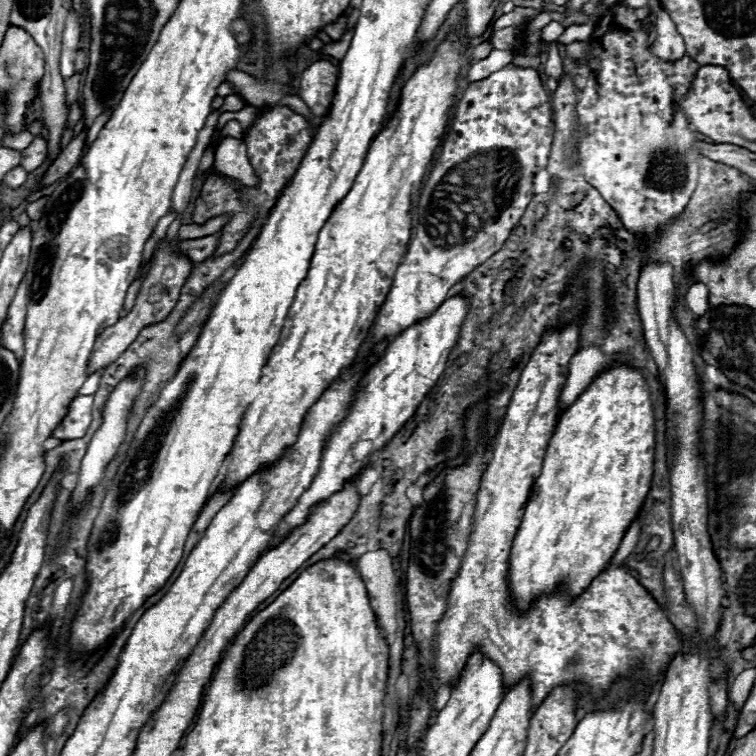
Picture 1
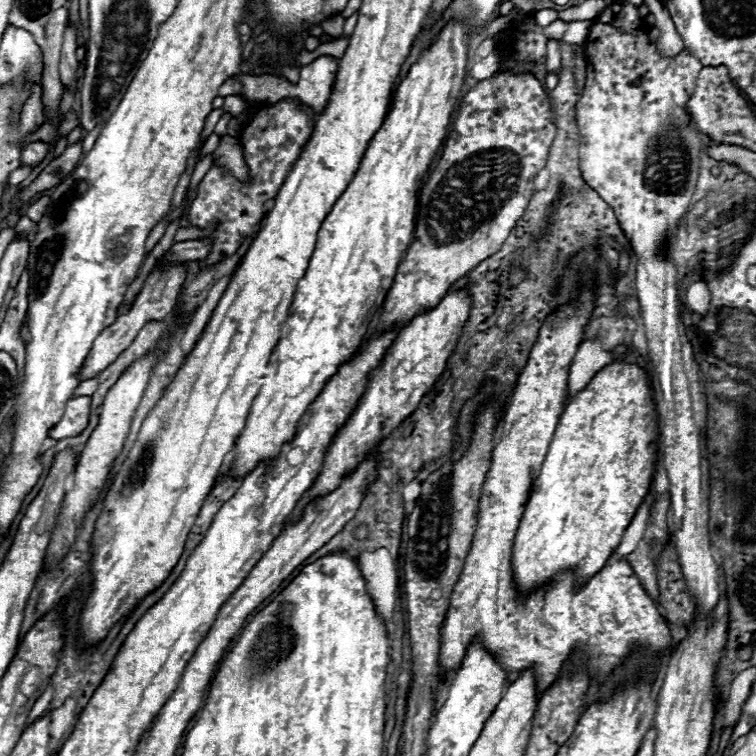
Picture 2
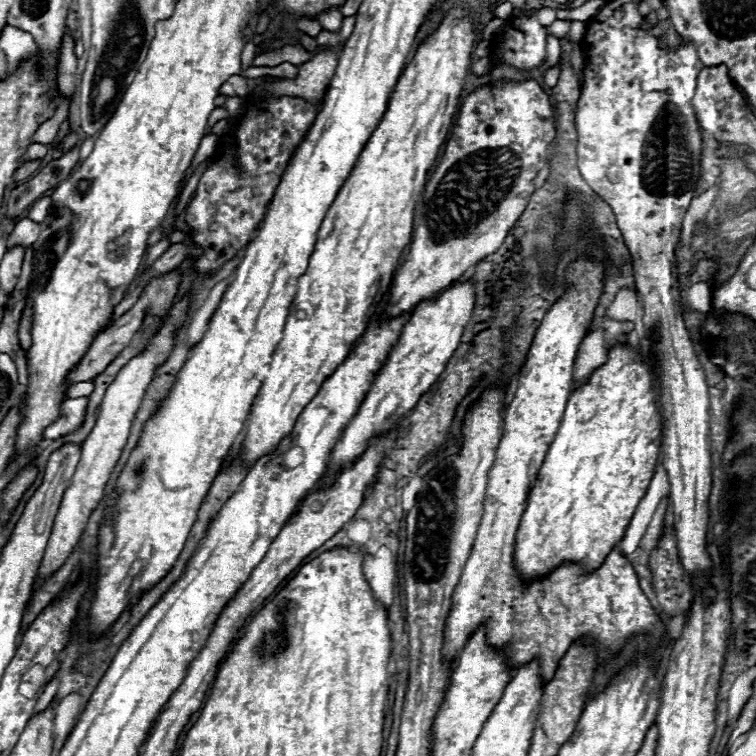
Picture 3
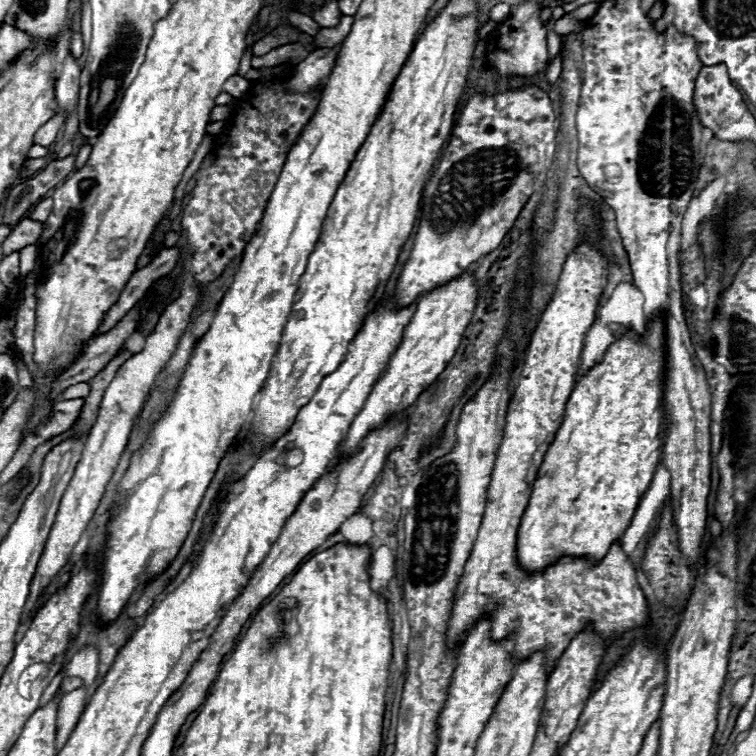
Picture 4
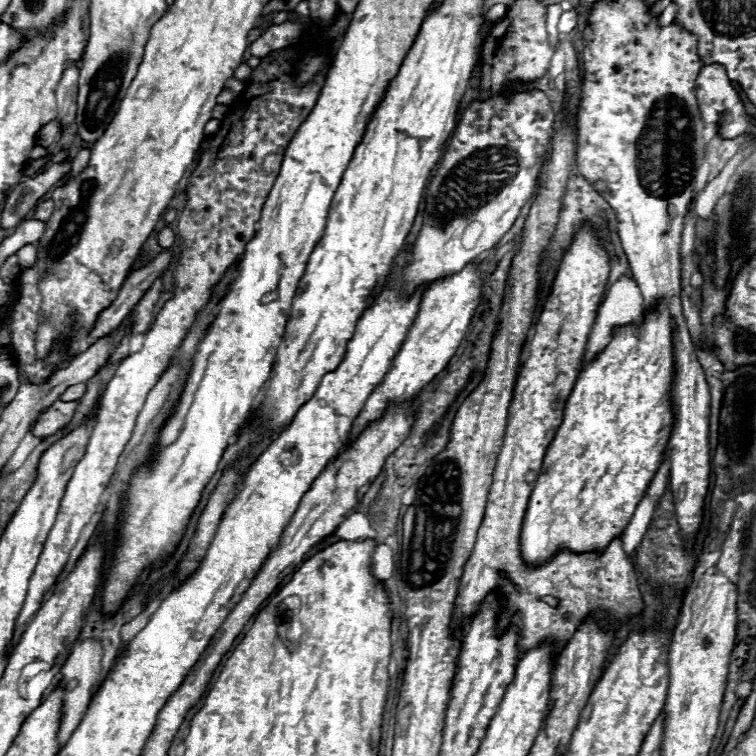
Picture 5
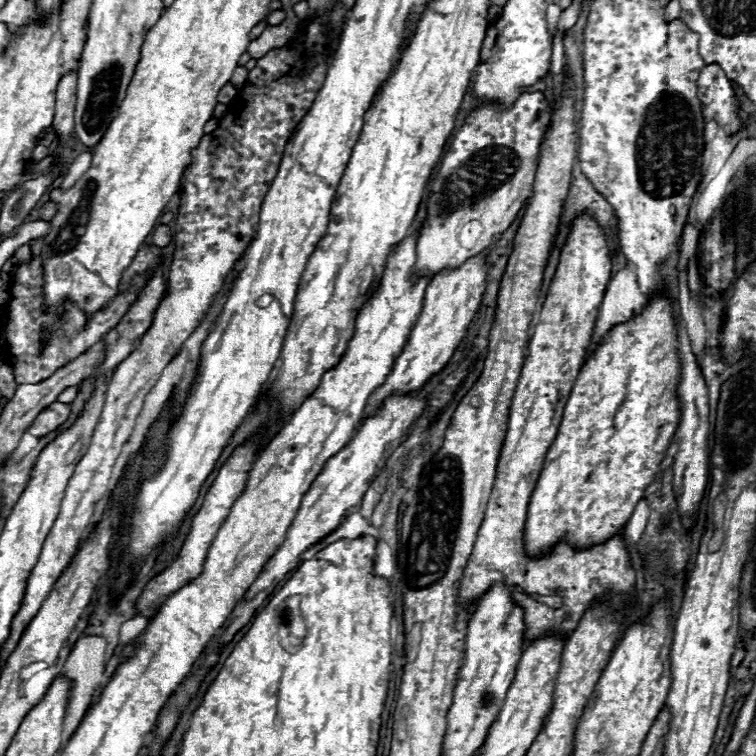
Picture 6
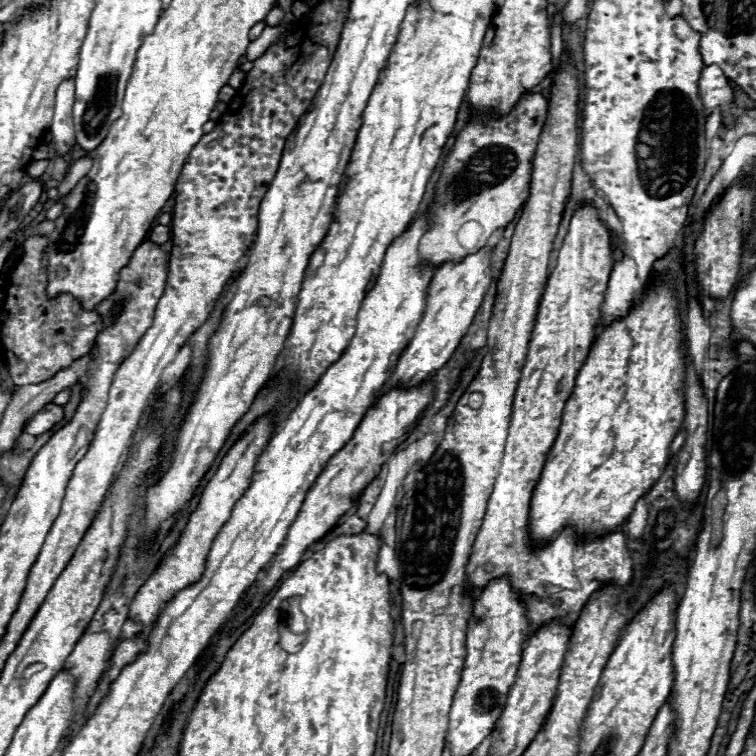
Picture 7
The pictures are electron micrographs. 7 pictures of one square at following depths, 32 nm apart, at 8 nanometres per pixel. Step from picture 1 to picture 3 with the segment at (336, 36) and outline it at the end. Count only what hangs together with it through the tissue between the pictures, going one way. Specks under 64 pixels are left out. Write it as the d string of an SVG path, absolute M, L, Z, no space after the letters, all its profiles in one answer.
M332 8L330 12L326 12L326 14L322 14L320 16L320 24L322 24L322 28L324 30L328 30L328 32L338 32L340 30L340 26L342 26L342 14L340 14L340 10L336 10L336 8Z

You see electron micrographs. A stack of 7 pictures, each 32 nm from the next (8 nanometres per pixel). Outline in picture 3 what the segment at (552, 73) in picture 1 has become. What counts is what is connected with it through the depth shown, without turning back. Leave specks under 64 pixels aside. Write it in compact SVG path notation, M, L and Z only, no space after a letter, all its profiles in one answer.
M548 36L548 58L546 58L546 68L554 68L556 64L560 64L560 40L554 36Z

